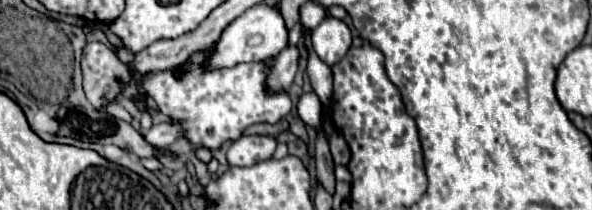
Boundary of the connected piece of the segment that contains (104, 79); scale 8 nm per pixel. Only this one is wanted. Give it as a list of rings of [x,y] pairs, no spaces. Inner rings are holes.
[[[90,42],[82,54],[84,92],[96,110],[112,102],[122,90],[124,80],[130,78],[130,68],[122,64],[116,54],[102,42]]]

